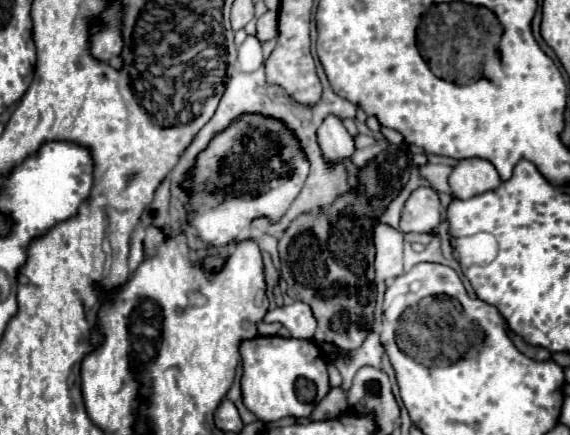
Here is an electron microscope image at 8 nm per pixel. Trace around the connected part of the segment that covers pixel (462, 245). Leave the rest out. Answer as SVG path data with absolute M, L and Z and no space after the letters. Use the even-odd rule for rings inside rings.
M485 232L471 237L451 239L453 257L462 271L471 266L485 266L495 258L498 250L496 239Z

